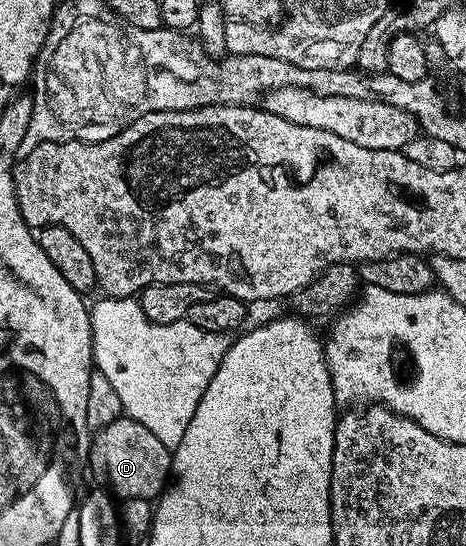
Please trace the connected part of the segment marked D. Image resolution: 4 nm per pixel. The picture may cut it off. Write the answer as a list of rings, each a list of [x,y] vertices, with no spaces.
[[[123,415],[112,425],[93,434],[88,456],[88,467],[92,469],[99,486],[105,487],[115,498],[128,499],[159,498],[169,482],[173,470],[171,448],[157,440],[140,422]]]

